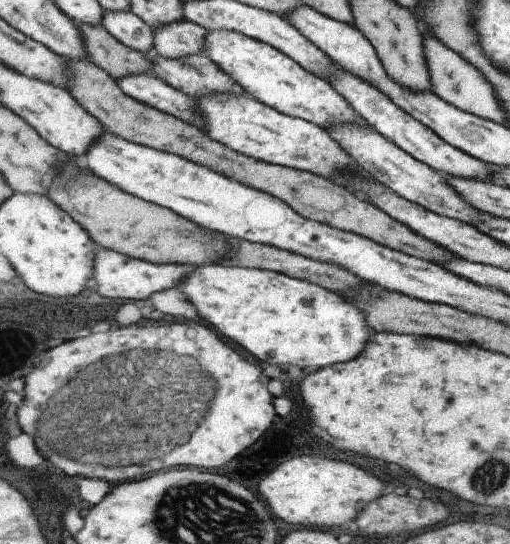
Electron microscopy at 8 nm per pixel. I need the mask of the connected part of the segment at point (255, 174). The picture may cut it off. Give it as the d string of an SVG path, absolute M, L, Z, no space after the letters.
M67 57L65 59L70 74L67 83L68 92L91 115L95 115L111 133L119 135L127 141L135 142L137 145L179 155L187 161L209 167L209 169L213 169L213 171L221 173L229 179L243 183L243 185L278 197L281 201L285 201L287 205L293 207L295 213L299 213L299 215L303 215L311 221L330 225L335 229L347 231L347 233L355 233L359 237L366 237L375 241L375 243L379 243L379 245L389 247L389 249L395 249L395 251L401 251L405 255L418 257L442 266L455 259L455 254L449 249L429 241L427 237L417 233L417 231L411 231L407 225L399 223L399 220L385 213L383 209L379 209L379 207L348 190L345 186L310 171L271 164L243 155L243 153L211 139L199 127L127 96L121 90L117 80L90 60Z

